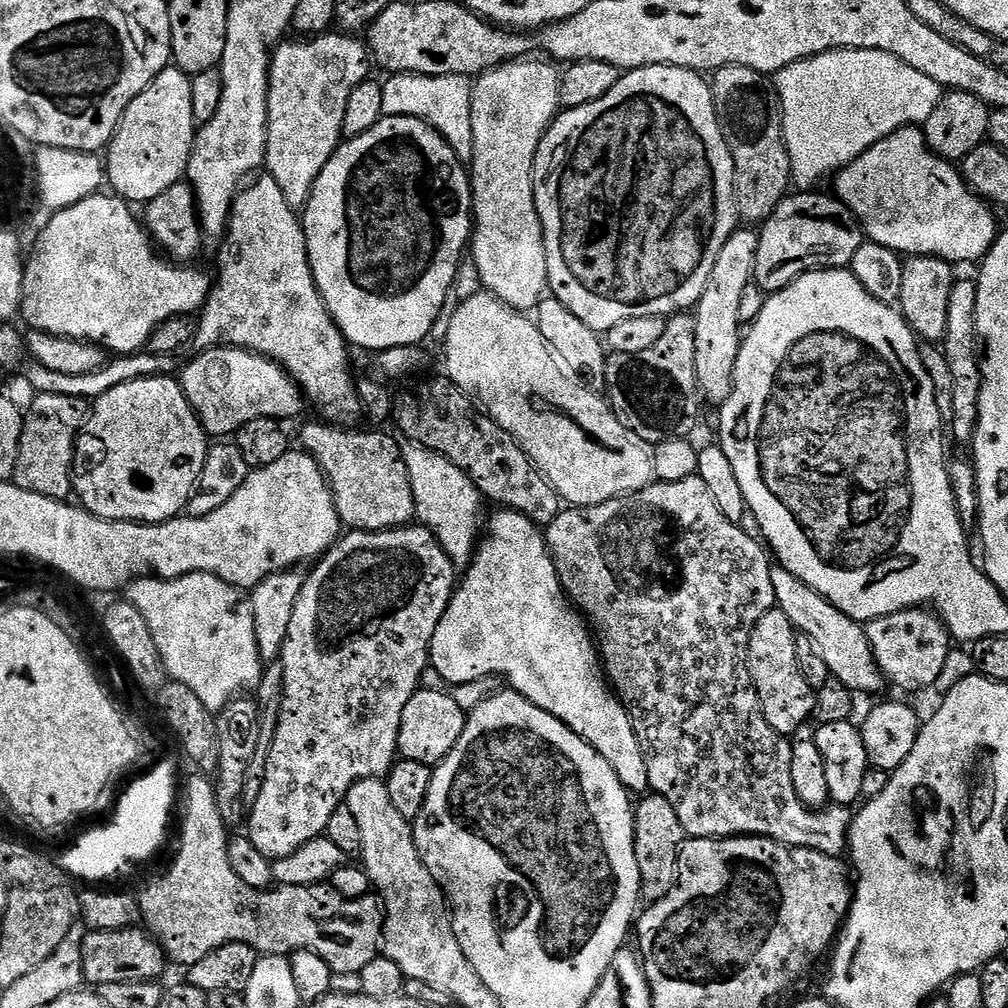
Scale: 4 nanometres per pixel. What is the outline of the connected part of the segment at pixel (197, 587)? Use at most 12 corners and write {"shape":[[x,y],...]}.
{"shape":[[205,572],[130,602],[213,714],[260,682],[251,603]]}

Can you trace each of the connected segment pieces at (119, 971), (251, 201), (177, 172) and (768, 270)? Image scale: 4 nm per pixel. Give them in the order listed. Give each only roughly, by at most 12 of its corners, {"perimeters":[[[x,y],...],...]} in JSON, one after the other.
{"perimeters":[[[143,927],[83,937],[84,978],[159,981],[164,949]],[[270,174],[232,206],[195,347],[281,365],[362,416],[308,233]],[[187,72],[126,106],[106,149],[115,195],[144,206],[185,179],[198,131]],[[835,195],[785,196],[759,229],[754,283],[847,269],[866,242]]]}

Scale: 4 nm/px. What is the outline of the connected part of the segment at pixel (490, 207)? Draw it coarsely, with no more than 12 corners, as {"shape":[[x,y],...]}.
{"shape":[[562,72],[472,94],[476,292],[447,379],[565,505],[653,483],[653,449],[542,338],[534,162]]}

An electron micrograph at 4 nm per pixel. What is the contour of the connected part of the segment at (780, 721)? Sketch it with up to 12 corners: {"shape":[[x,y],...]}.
{"shape":[[777,606],[758,618],[750,678],[766,722],[789,738],[817,715],[798,666],[798,629]]}

